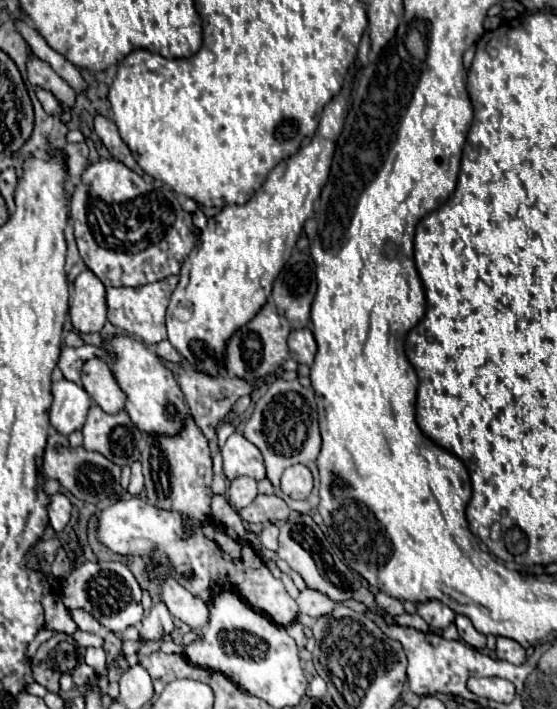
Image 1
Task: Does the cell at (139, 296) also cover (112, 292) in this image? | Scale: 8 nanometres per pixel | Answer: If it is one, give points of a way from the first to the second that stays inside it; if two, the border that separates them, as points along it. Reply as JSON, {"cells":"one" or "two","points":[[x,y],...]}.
{"cells":"one","points":[[126,295]]}

